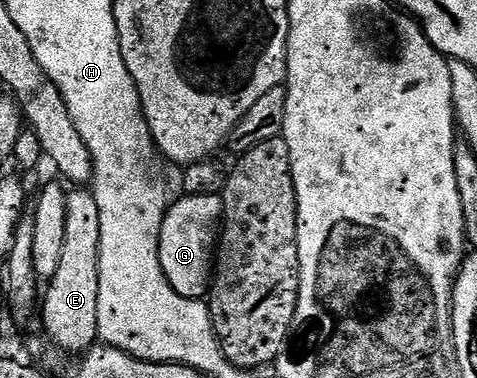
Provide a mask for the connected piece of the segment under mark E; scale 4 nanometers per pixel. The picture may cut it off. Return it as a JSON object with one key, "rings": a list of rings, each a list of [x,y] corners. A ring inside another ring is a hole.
{"rings":[[[88,189],[68,191],[66,201],[66,238],[62,244],[62,261],[58,273],[47,280],[48,292],[42,295],[42,315],[44,311],[44,331],[47,342],[60,351],[89,351],[98,339],[98,273],[100,272],[100,242],[102,241],[102,216],[98,213],[96,196]]]}

